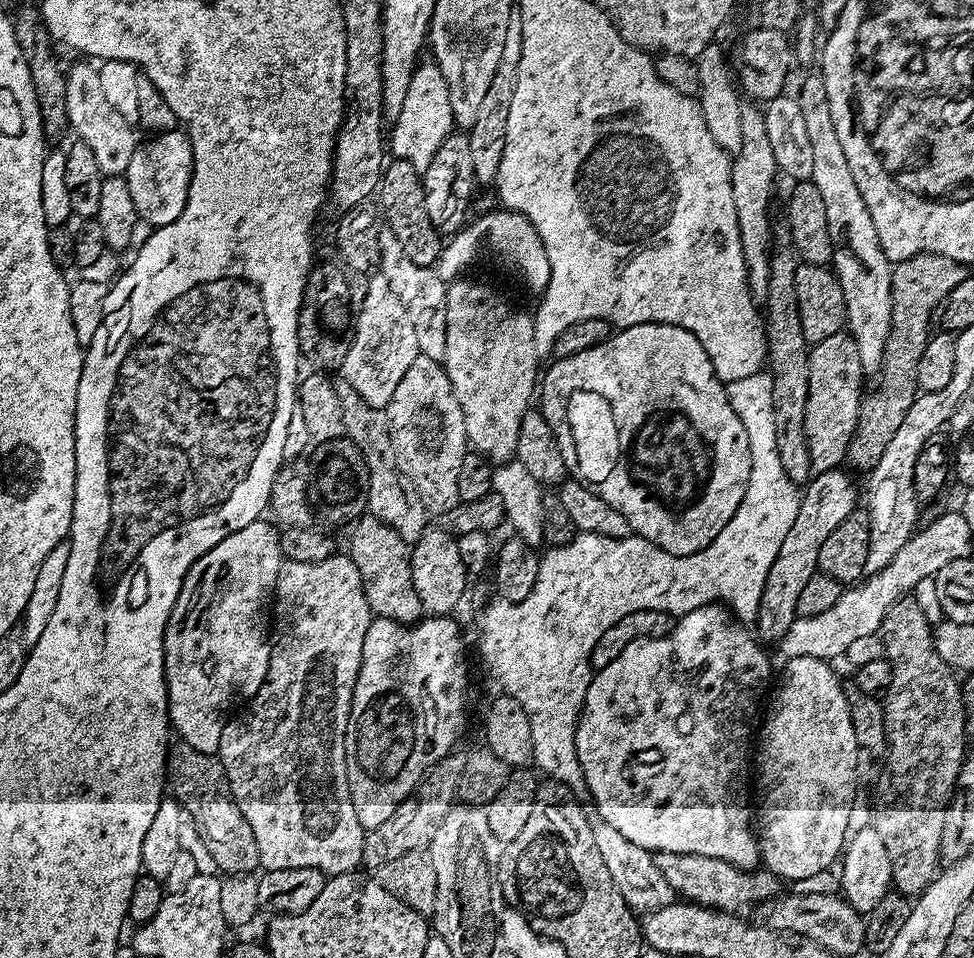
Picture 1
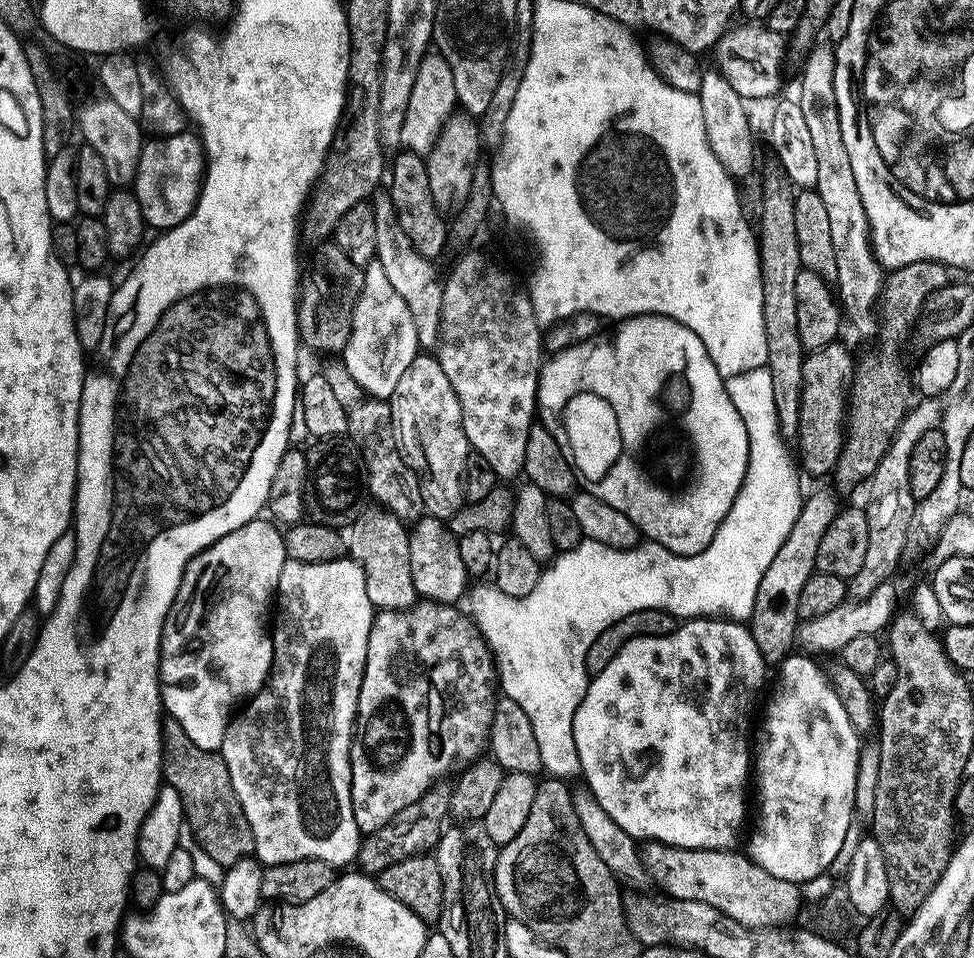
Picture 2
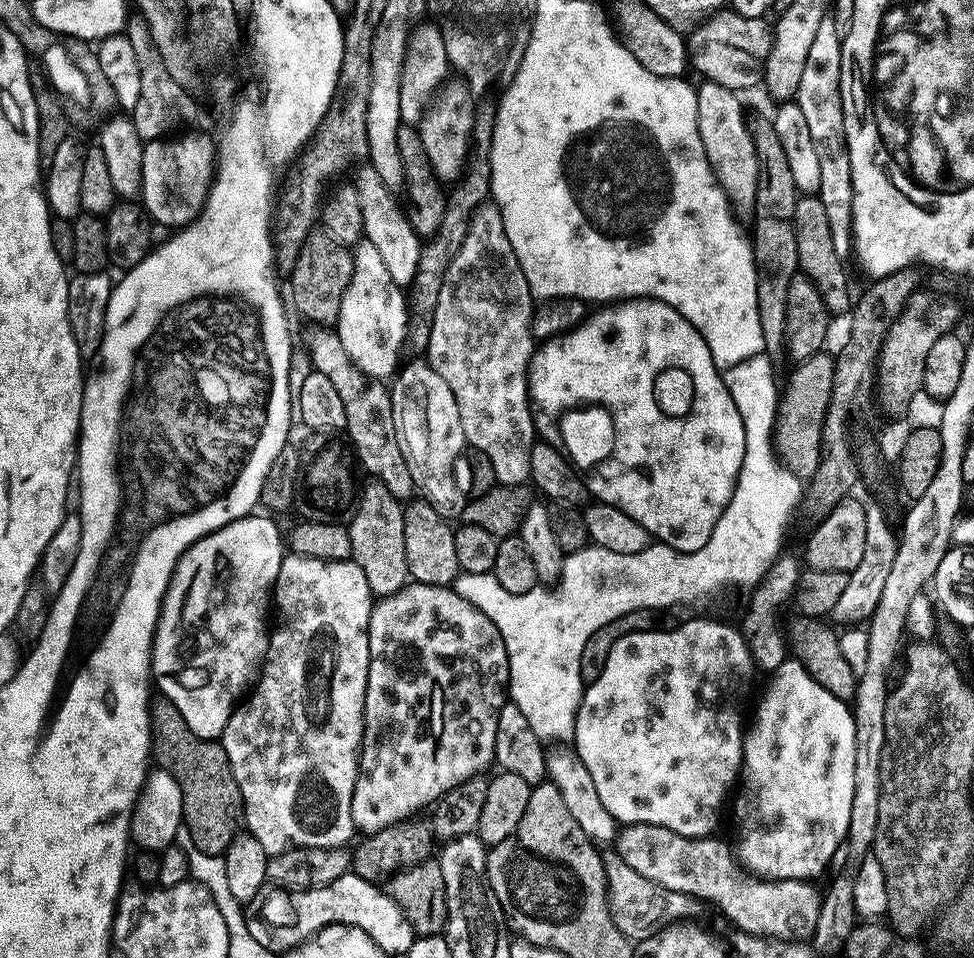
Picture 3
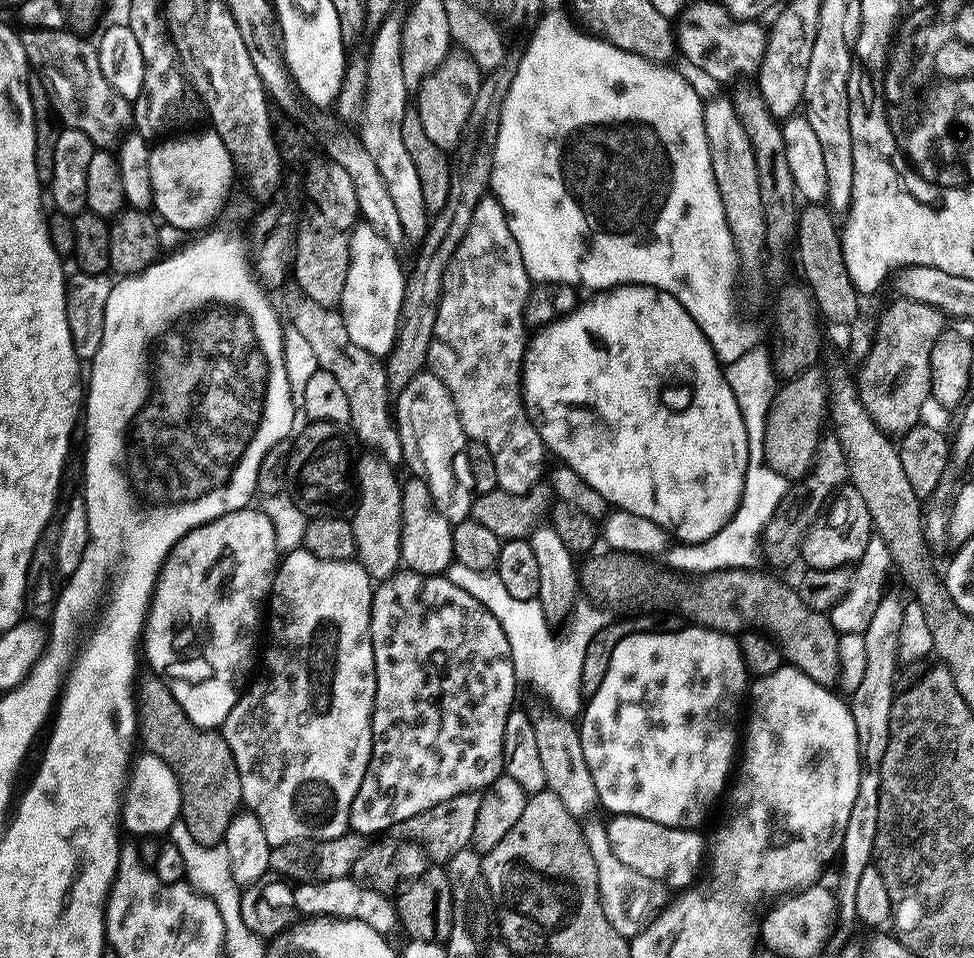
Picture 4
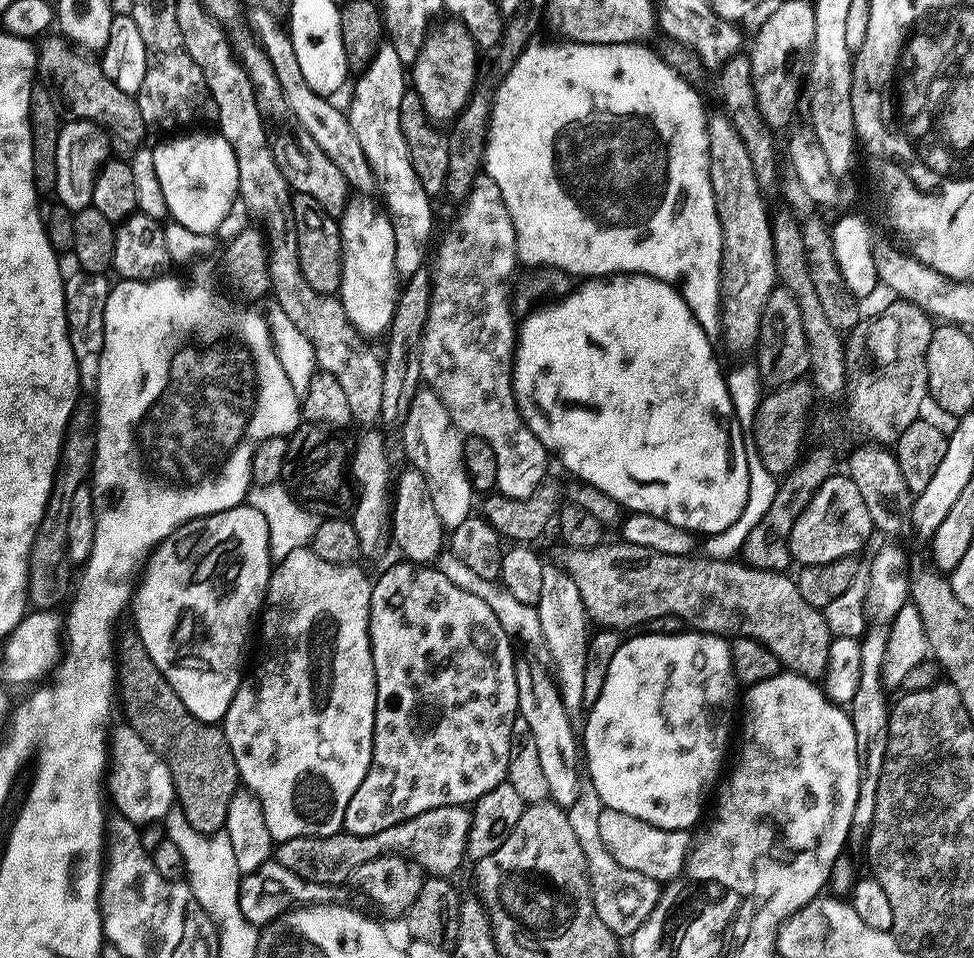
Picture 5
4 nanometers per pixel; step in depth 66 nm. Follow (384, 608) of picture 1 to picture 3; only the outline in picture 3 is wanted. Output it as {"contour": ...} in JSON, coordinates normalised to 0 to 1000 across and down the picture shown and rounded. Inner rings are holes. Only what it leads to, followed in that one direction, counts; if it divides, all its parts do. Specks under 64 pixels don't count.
{"contour":[[[382,504],[373,506],[370,527],[356,553],[361,567],[360,586],[370,592],[372,599],[376,599],[383,623],[389,624],[414,614],[421,602],[415,565],[415,530],[394,504]]]}

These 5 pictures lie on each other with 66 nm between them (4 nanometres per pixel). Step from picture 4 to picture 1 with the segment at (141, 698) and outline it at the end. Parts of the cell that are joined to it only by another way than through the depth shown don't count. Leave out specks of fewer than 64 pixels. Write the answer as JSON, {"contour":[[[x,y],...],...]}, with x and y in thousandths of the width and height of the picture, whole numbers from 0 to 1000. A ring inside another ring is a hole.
{"contour":[[[178,771],[172,778],[170,818],[189,852],[214,882],[216,896],[220,896],[227,911],[230,909],[234,914],[244,914],[262,911],[267,906],[261,866],[257,866],[257,858],[253,858],[244,846],[244,837],[236,825],[236,816],[225,788],[204,785],[195,779],[195,775]]]}

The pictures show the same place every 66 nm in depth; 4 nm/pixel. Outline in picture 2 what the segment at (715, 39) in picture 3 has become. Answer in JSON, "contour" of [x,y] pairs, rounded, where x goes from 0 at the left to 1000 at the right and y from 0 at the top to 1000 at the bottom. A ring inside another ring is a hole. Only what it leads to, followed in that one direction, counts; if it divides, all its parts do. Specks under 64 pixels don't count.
{"contour":[[[764,23],[761,29],[748,28],[733,47],[735,54],[735,67],[739,78],[744,79],[758,94],[758,98],[764,101],[765,105],[784,104],[797,88],[794,85],[801,65],[801,56],[805,52],[806,39],[800,33],[791,31],[784,23]]]}

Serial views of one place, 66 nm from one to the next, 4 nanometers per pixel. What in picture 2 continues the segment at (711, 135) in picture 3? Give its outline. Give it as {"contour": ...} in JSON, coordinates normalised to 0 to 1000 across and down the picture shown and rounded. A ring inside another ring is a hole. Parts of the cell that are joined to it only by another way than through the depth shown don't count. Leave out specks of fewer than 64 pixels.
{"contour":[[[724,74],[719,80],[718,101],[721,106],[721,127],[725,134],[725,148],[737,165],[737,169],[752,186],[768,184],[776,171],[776,150],[772,147],[772,129],[768,126],[768,117],[764,101],[749,90],[749,86],[738,74]]]}

